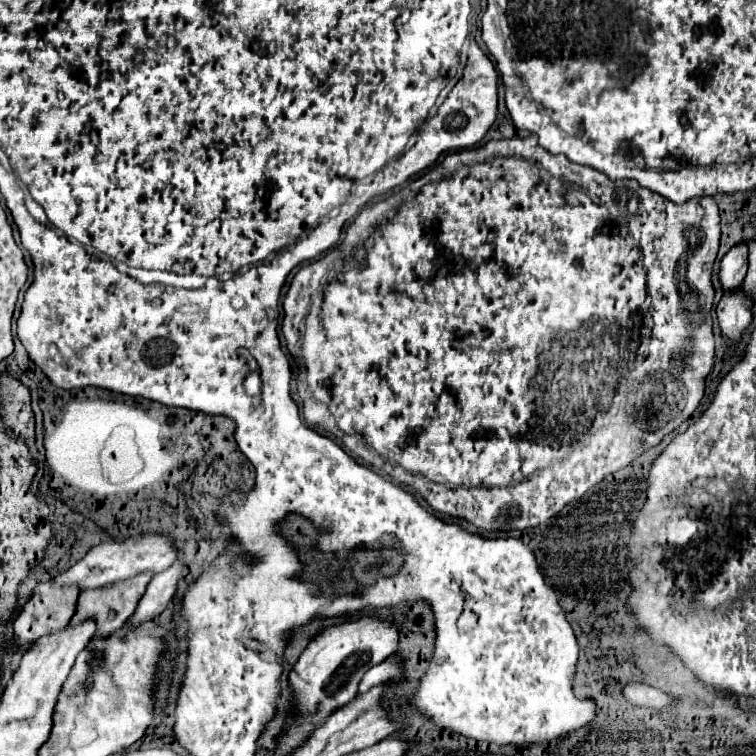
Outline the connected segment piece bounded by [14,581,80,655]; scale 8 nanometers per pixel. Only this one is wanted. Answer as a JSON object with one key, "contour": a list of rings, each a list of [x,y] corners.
{"contour":[[[46,581],[46,583],[40,583],[32,597],[28,599],[28,603],[24,605],[22,613],[18,615],[18,619],[14,621],[14,637],[18,641],[18,653],[22,655],[24,651],[30,649],[30,645],[38,639],[38,637],[44,637],[48,633],[54,633],[62,627],[68,625],[68,621],[72,619],[74,611],[76,611],[76,599],[78,599],[78,587],[58,587],[54,585],[52,581]]]}

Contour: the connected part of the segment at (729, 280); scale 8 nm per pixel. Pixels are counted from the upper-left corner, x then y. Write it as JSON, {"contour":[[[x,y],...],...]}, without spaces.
{"contour":[[[736,245],[732,247],[726,257],[720,261],[720,271],[718,271],[718,279],[722,285],[722,291],[738,291],[744,283],[744,275],[746,275],[746,267],[748,267],[748,249],[746,245]]]}

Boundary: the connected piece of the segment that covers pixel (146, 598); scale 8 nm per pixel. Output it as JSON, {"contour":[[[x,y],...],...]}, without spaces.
{"contour":[[[176,559],[176,563],[172,563],[172,567],[168,567],[168,571],[162,571],[160,575],[156,575],[150,581],[146,593],[142,595],[142,599],[138,603],[136,613],[130,617],[132,625],[142,623],[146,619],[154,619],[168,607],[168,603],[172,601],[172,597],[176,593],[176,583],[182,577],[184,567],[186,565],[180,559]]]}

